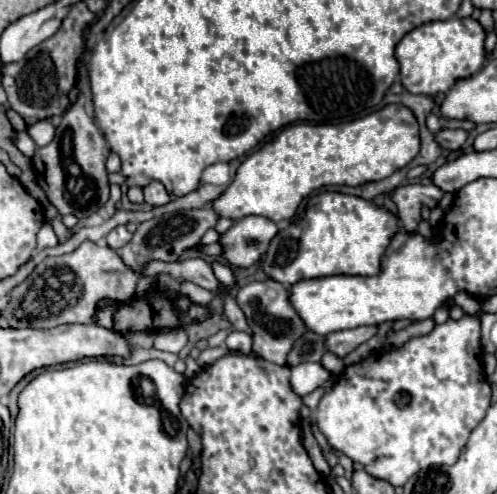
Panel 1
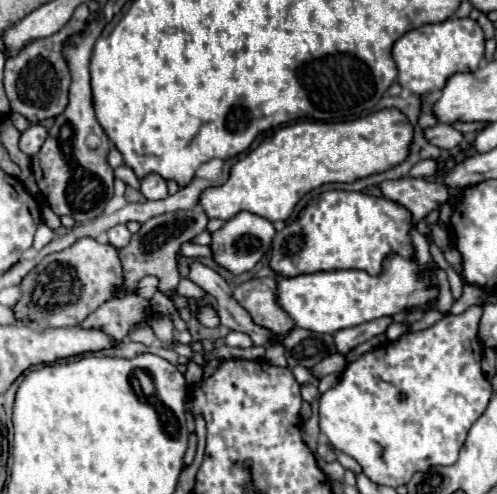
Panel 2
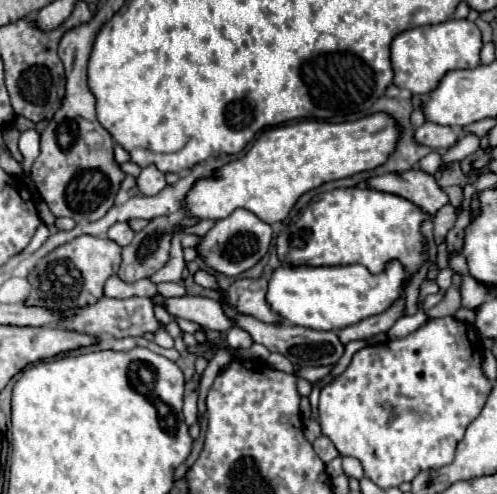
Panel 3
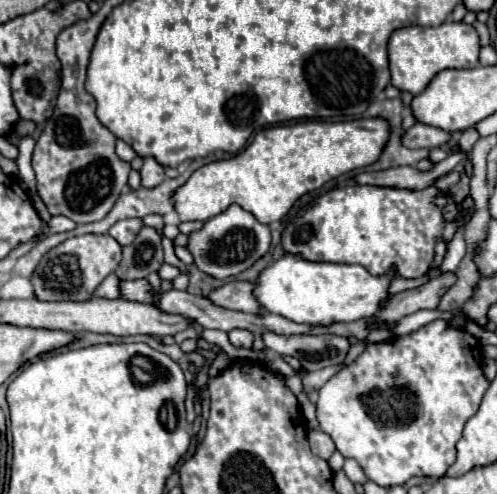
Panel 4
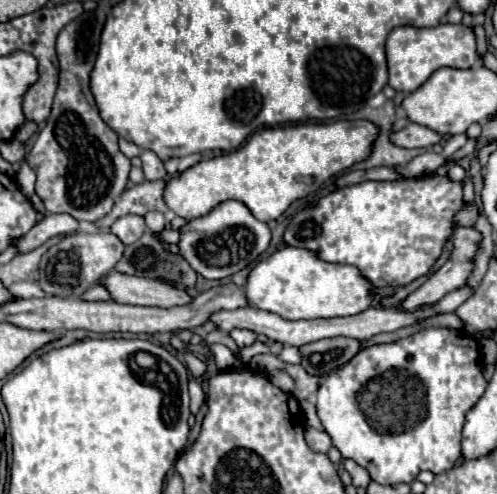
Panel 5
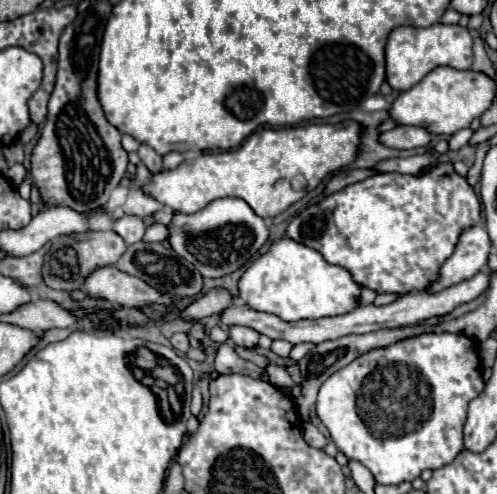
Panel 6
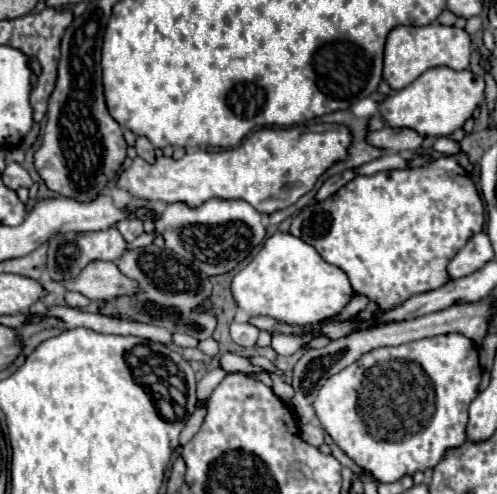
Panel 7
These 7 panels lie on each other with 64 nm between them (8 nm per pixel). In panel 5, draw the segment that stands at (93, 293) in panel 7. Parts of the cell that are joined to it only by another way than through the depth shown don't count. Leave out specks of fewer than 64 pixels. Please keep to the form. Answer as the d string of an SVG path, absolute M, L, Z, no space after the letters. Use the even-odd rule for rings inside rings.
M110 272L98 284L104 286L110 292L112 300L118 304L172 308L172 306L182 306L190 302L190 296L184 290L172 288L156 280L128 276L122 272Z

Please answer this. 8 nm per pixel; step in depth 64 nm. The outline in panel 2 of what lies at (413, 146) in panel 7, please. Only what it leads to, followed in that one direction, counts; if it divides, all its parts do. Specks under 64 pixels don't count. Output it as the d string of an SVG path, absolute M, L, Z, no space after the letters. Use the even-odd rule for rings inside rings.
M436 124L432 128L426 128L424 138L430 144L438 146L440 150L450 150L462 142L462 134L458 130L454 130L450 124Z

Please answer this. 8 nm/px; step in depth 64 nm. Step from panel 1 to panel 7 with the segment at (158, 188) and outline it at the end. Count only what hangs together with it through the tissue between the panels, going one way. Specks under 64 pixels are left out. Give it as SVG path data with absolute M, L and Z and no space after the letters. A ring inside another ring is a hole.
M138 136L136 138L136 152L138 152L138 156L140 158L144 158L146 162L154 162L154 146L150 144L150 140L148 138L144 138L144 136Z

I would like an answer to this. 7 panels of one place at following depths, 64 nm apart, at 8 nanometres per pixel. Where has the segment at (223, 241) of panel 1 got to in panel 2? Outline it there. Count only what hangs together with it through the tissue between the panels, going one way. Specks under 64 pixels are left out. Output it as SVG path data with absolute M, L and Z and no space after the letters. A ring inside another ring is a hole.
M240 212L240 216L232 216L232 220L226 220L220 230L212 232L212 242L210 242L212 258L220 268L224 268L232 274L248 272L268 252L274 232L276 230L268 220L264 220L260 216L252 216L252 212Z

